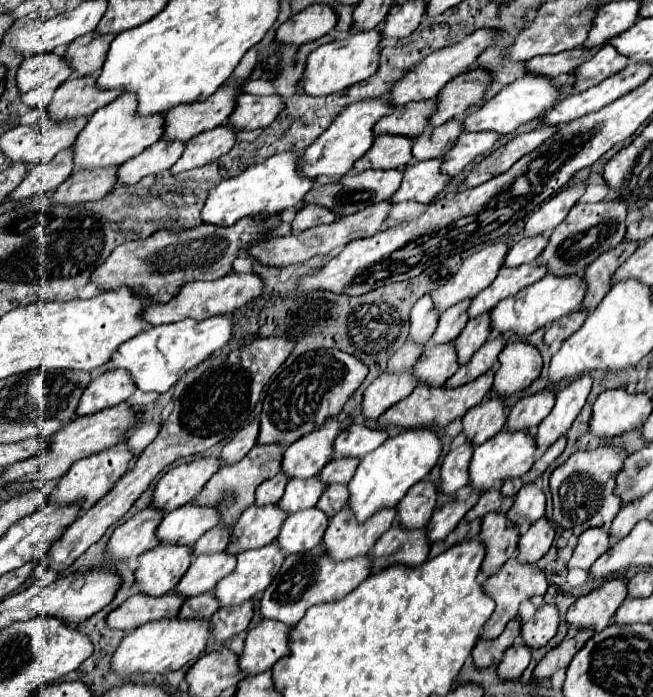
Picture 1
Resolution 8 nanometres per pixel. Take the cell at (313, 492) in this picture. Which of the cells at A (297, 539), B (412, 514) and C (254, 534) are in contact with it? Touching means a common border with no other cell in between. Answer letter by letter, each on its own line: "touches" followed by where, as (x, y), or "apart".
A: touches (301, 509)
B: apart
C: touches (281, 509)

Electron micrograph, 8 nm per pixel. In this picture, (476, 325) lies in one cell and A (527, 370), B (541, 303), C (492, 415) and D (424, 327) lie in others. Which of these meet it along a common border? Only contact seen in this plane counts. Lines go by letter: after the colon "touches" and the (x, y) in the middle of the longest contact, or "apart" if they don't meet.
A: apart
B: touches (489, 324)
C: apart
D: apart

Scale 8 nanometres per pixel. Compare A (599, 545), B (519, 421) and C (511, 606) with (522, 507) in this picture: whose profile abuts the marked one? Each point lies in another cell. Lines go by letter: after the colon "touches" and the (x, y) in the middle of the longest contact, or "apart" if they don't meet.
A: apart
B: apart
C: apart

